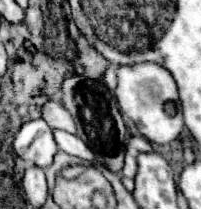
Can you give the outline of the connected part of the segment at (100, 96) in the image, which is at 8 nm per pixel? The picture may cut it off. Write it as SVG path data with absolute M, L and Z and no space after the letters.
M72 74L62 82L60 102L72 114L76 122L76 136L82 138L90 150L96 154L96 160L104 164L112 172L120 172L124 168L124 144L128 140L128 130L118 110L118 102L114 94L106 88L102 80L90 80L80 74Z

